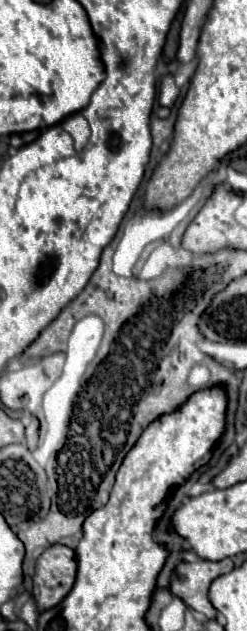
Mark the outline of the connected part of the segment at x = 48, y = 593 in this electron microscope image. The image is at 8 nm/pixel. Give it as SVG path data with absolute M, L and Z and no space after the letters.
M53 545L41 553L35 563L33 599L39 611L47 611L61 603L71 591L77 573L75 551L63 545Z

